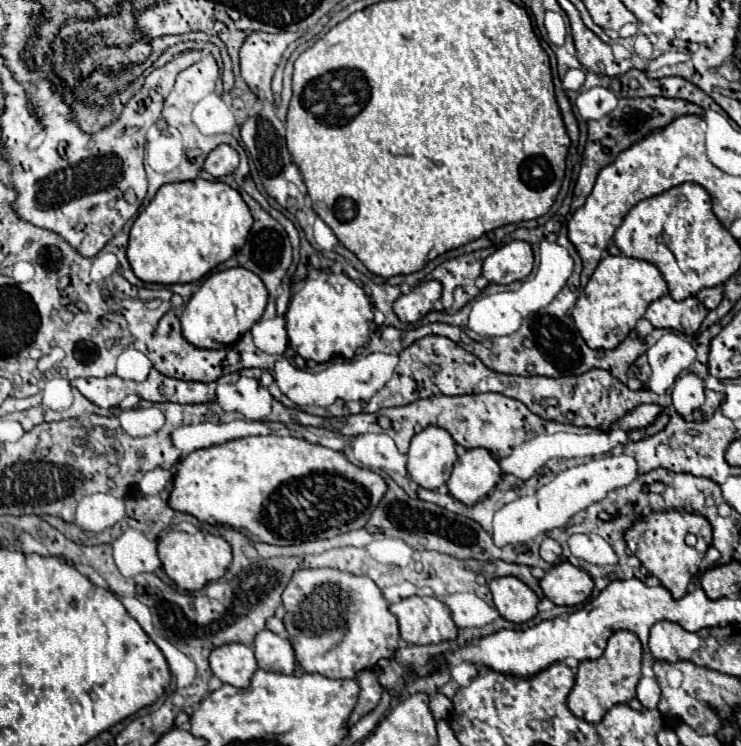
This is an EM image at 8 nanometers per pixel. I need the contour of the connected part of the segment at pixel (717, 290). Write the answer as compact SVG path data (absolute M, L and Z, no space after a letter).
M722 285L718 287L710 287L710 289L702 289L698 295L698 301L704 303L708 309L716 309L722 301Z

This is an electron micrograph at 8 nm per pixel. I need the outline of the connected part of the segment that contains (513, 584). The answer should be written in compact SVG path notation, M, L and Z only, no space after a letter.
M496 577L488 587L496 609L506 621L524 623L538 613L538 595L518 577Z

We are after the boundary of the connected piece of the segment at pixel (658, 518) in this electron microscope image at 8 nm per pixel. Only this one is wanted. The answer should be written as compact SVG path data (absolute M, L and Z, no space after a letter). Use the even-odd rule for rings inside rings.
M658 511L650 513L648 517L642 517L634 521L634 525L626 531L626 545L640 559L640 563L660 579L660 583L672 593L674 599L680 599L688 591L688 583L698 573L700 563L712 545L712 525L706 517L698 513L686 513L686 511ZM694 533L698 537L696 547L686 545L686 535Z

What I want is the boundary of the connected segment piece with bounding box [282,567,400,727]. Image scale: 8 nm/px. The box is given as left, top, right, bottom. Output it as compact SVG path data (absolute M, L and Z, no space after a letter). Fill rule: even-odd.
M298 569L282 593L286 609L284 627L292 643L296 661L306 673L320 673L328 679L354 679L360 683L360 703L348 717L348 727L354 727L360 717L376 709L386 691L378 677L378 661L394 659L398 649L398 619L388 609L388 599L380 587L366 575L352 575L340 569ZM362 603L362 617L348 613L346 607Z

